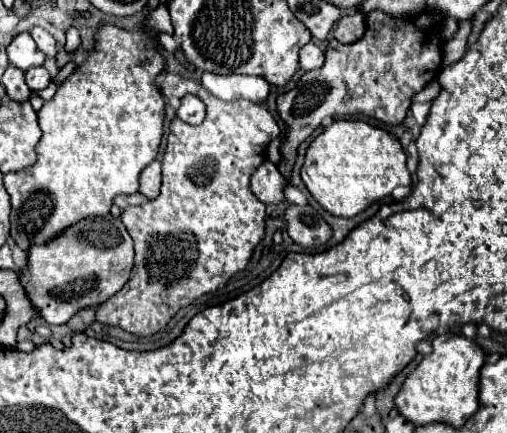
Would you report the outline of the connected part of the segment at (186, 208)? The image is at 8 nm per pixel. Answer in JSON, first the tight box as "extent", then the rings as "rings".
{"extent":[96,74,280,336],"rings":[[[164,74],[160,78],[160,88],[166,98],[186,94],[198,96],[206,106],[206,118],[200,126],[184,124],[180,118],[170,122],[168,148],[162,160],[162,188],[158,198],[150,200],[146,206],[130,206],[128,210],[122,210],[120,216],[134,240],[134,270],[128,284],[124,284],[116,296],[108,298],[96,308],[96,320],[100,324],[118,326],[136,336],[152,336],[162,332],[180,308],[192,304],[204,294],[224,288],[236,272],[248,266],[254,248],[266,234],[266,204],[254,196],[250,178],[266,160],[266,146],[280,134],[278,122],[268,112],[266,104],[252,100],[216,100],[216,96],[204,92],[198,82],[176,74]]]}

